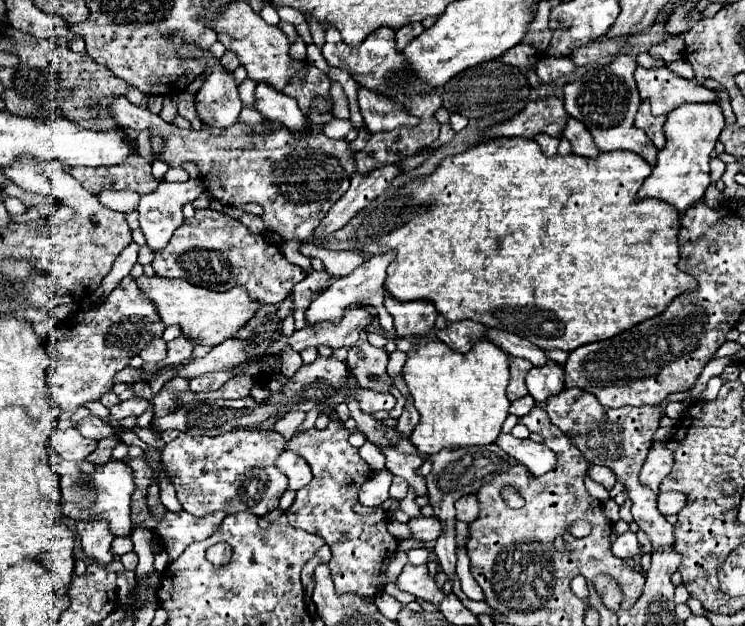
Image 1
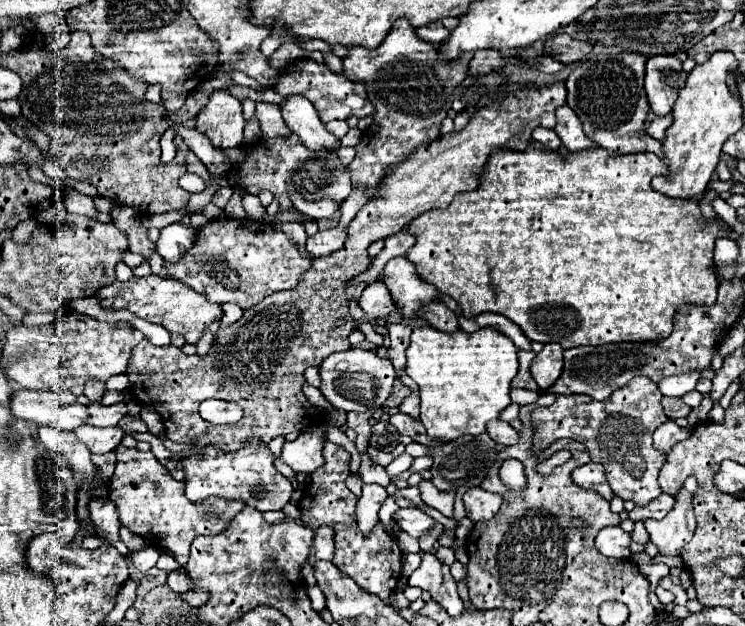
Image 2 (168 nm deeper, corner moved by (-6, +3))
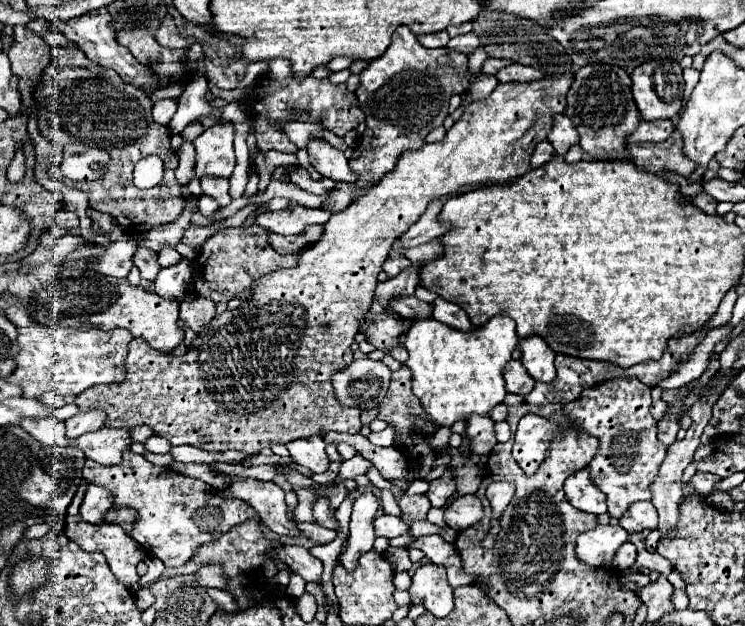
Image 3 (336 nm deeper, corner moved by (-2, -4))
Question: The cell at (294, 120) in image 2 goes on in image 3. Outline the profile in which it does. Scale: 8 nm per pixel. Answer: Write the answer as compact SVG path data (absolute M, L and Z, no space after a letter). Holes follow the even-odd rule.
M312 137L306 149L310 155L310 163L316 167L316 171L322 177L330 177L334 181L348 181L348 183L356 181L356 175L350 171L344 153L334 149L328 141L320 137Z

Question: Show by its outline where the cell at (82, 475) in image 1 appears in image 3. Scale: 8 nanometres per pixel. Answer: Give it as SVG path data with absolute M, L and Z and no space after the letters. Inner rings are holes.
M44 417L44 419L26 419L20 423L24 431L28 431L36 441L48 447L70 447L70 439L64 433L64 423L56 417Z

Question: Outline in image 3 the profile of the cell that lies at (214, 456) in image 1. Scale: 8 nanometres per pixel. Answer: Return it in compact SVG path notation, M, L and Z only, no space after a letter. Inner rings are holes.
M224 475L228 479L228 485L224 489L210 489L212 495L224 497L224 499L242 499L244 503L252 505L254 511L260 515L262 523L272 529L278 535L300 535L298 527L292 525L292 521L286 515L286 501L284 501L284 489L280 489L276 483L270 481L258 481L258 479L246 479L238 475Z

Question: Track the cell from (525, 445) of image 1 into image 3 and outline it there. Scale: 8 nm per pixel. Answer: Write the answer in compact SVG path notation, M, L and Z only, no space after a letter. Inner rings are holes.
M480 415L470 417L468 427L466 427L466 435L470 437L472 451L478 455L490 453L492 447L498 443L496 435L494 435L494 421L490 417L480 417Z

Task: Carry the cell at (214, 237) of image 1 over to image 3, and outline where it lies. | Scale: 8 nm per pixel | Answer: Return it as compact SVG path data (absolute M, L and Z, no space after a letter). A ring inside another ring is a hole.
M258 225L226 227L212 235L210 239L206 239L202 251L194 259L194 293L212 299L214 303L228 303L234 297L252 299L254 297L252 285L262 275L298 265L298 253L282 255L270 245L268 239L270 231Z

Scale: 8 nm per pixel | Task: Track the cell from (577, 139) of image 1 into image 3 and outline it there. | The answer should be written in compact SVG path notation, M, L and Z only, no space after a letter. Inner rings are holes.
M566 113L554 115L554 125L552 125L548 141L552 143L556 155L564 155L572 145L578 143L578 133L576 133L572 121L566 117Z

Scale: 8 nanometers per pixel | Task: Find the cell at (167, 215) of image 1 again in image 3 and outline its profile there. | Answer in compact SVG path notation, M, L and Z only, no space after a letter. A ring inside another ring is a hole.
M180 259L170 267L162 267L154 279L154 293L182 301L192 289L192 267L190 259Z

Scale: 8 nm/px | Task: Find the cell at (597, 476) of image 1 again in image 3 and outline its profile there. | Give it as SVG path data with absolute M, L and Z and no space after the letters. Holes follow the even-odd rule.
M582 469L574 475L570 475L564 483L566 499L586 513L602 515L606 513L606 495L590 481L590 471Z

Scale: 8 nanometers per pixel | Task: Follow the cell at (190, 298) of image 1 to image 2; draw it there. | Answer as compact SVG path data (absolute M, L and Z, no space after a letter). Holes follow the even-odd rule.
M154 274L142 276L142 278L132 276L124 284L120 280L116 280L108 286L102 286L100 290L96 290L94 298L98 298L102 308L130 310L132 314L136 314L148 322L164 326L168 332L178 332L184 336L184 340L188 344L196 344L202 336L202 330L206 330L210 326L210 322L222 314L222 308L218 304L206 302L206 298L202 298L202 294L190 290L190 286L186 286L184 282L178 282L172 278L170 280L160 278Z

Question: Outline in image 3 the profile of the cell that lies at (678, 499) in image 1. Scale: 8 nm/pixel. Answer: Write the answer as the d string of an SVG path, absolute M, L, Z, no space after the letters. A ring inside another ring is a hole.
M638 501L638 503L630 505L630 509L620 519L620 525L628 533L640 533L644 529L656 529L658 513L656 513L652 501Z

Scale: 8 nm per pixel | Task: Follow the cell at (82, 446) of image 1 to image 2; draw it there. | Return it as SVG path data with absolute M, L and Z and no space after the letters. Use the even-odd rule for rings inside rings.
M84 424L84 426L76 428L76 436L88 446L88 450L92 454L106 454L106 452L116 450L116 446L122 442L124 430L120 426L98 428L98 426Z

